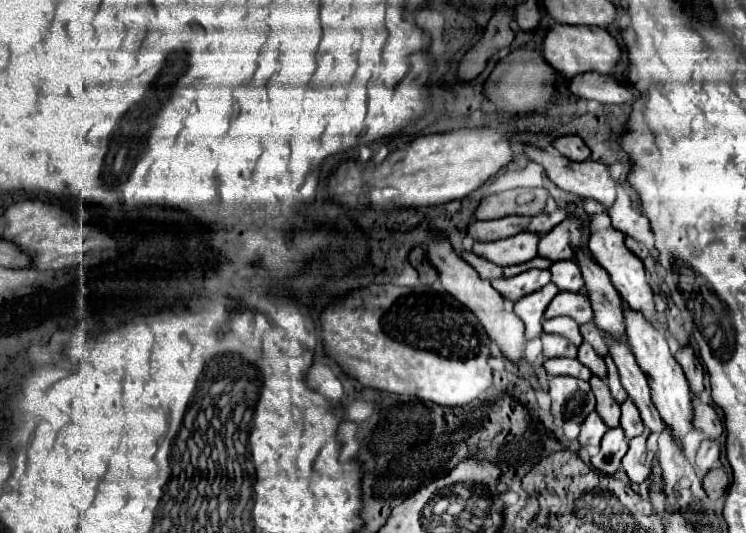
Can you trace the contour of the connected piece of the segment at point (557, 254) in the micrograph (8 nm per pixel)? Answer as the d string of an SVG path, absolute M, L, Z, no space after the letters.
M575 216L565 218L565 222L557 224L549 234L541 236L537 244L537 256L555 260L573 260L575 250L573 246L583 246L583 236L579 232L579 220Z

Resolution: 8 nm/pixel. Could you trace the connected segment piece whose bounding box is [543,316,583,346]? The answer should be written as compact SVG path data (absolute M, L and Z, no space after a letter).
M551 318L551 320L545 320L543 322L543 330L549 332L549 334L557 334L557 336L563 336L567 338L569 342L573 342L575 346L581 346L581 334L579 334L579 324L573 322L571 318Z

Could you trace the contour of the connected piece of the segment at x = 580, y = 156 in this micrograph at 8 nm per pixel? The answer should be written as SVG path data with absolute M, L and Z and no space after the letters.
M565 134L565 136L557 136L553 140L553 146L563 154L567 156L569 160L575 160L575 162L583 162L591 156L589 148L585 146L585 142L579 138L579 136L573 136L573 134Z

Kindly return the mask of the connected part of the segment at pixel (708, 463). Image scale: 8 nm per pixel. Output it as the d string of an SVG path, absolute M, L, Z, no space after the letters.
M703 440L701 448L697 450L695 466L699 468L699 472L709 472L713 466L717 466L717 462L719 462L719 442Z

